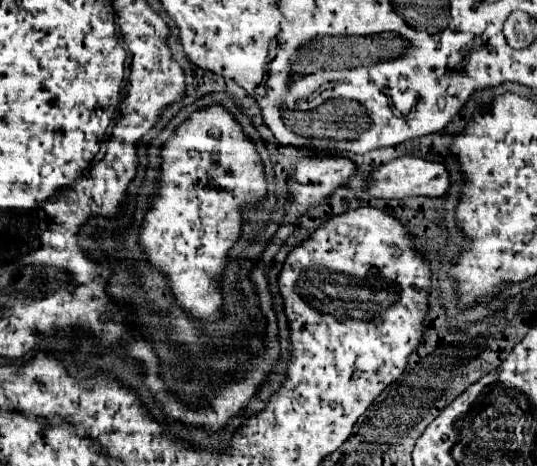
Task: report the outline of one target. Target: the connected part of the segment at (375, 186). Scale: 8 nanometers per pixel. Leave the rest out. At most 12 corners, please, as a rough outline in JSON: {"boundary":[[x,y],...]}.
{"boundary":[[399,157],[373,171],[373,197],[443,197],[449,169]]}

